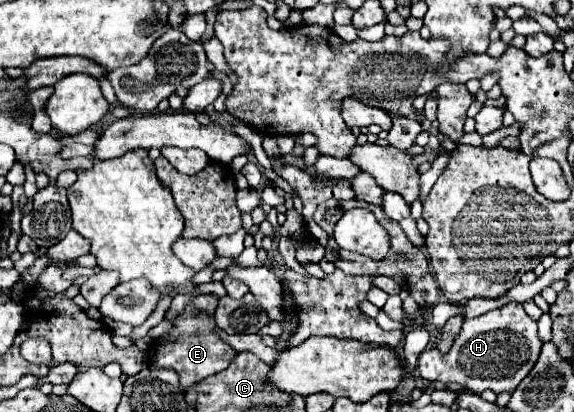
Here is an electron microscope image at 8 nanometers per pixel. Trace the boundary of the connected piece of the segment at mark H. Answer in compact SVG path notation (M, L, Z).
M509 302L503 308L491 310L477 318L467 318L449 354L441 356L437 350L425 350L417 368L425 380L461 384L473 394L481 394L487 388L495 394L511 394L535 366L541 346L543 342L537 336L537 322L523 310L523 304Z

